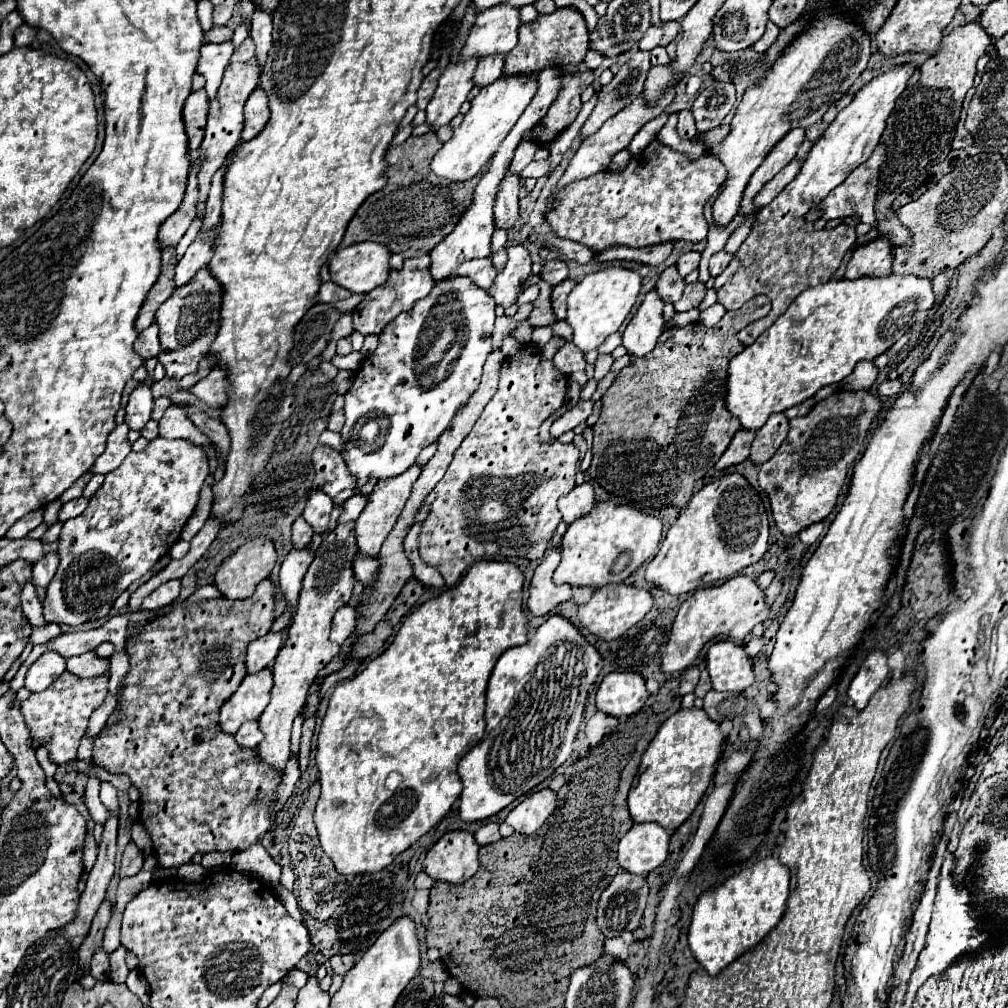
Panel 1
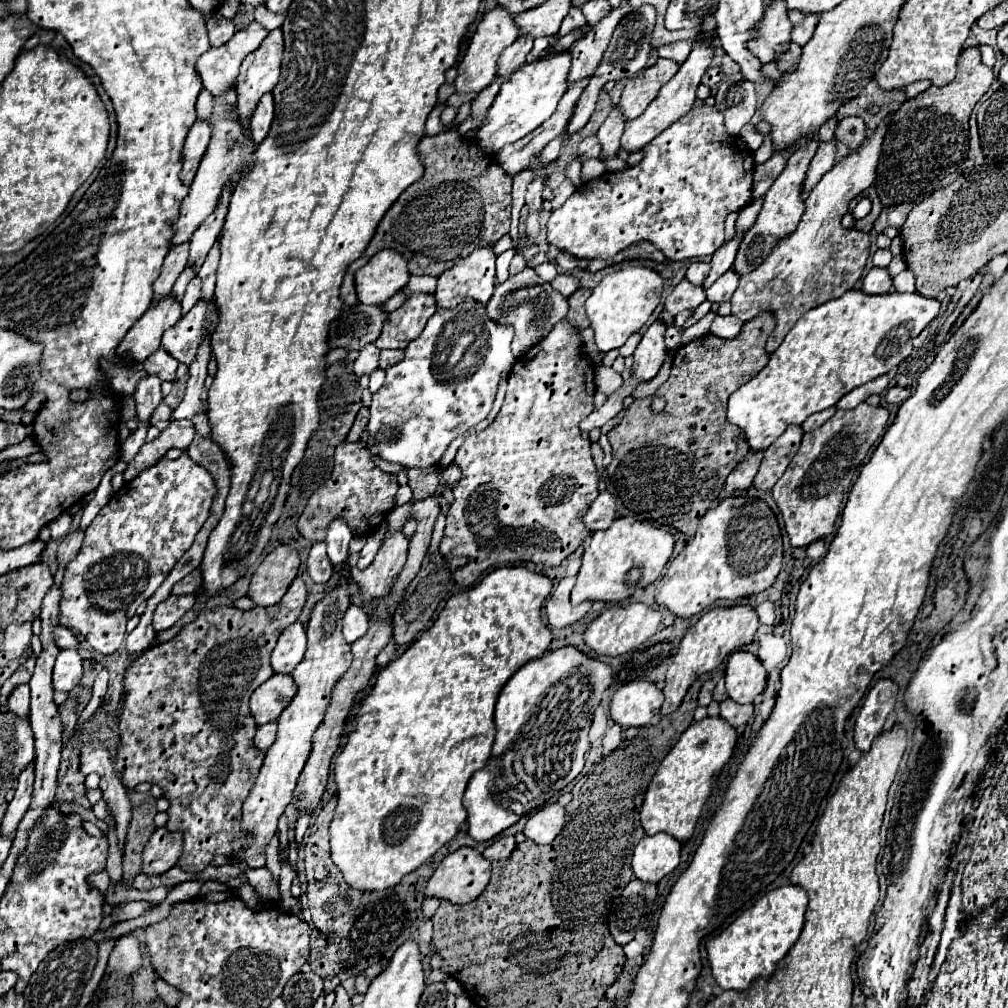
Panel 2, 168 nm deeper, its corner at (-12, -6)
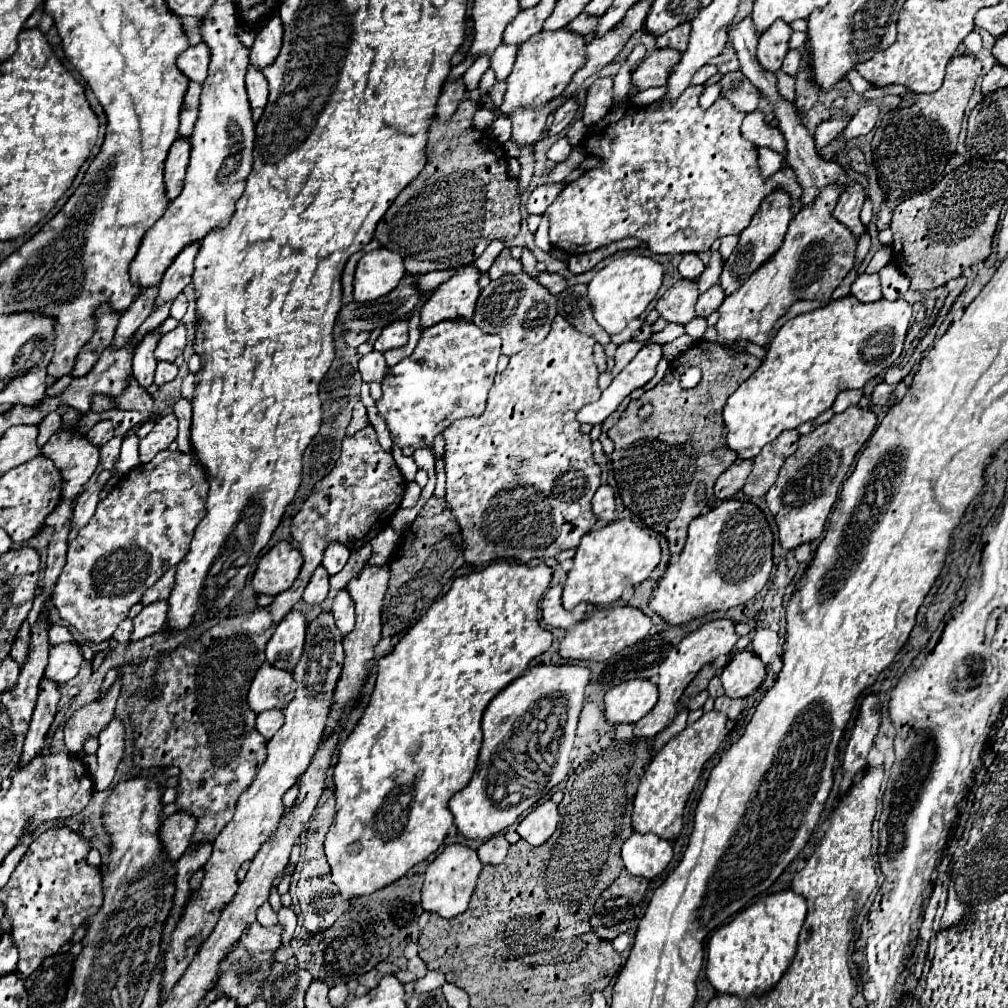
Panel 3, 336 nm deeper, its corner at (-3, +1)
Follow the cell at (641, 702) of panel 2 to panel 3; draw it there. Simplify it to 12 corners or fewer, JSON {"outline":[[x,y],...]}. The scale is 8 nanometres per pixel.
{"outline":[[627,680],[605,694],[611,724],[639,722],[657,704],[657,686]]}

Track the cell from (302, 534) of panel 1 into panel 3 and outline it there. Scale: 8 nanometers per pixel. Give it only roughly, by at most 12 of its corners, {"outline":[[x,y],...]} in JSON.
{"outline":[[319,566],[303,592],[307,604],[321,604],[329,594],[329,574]]}

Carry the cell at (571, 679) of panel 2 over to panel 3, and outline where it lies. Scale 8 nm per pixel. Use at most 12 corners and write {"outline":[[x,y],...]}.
{"outline":[[539,664],[483,714],[457,830],[487,840],[567,778],[589,670]]}

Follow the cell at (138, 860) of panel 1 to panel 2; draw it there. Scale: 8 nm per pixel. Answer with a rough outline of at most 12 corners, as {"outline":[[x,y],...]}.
{"outline":[[156,829],[142,851],[142,873],[162,875],[182,853],[180,833]]}

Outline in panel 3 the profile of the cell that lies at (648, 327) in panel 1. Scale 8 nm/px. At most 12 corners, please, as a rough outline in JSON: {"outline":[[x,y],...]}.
{"outline":[[645,344],[577,420],[601,424],[653,376],[663,352]]}

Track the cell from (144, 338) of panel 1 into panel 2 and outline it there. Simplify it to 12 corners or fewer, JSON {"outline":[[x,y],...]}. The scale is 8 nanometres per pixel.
{"outline":[[164,349],[148,355],[142,367],[148,375],[174,381],[178,361]]}

